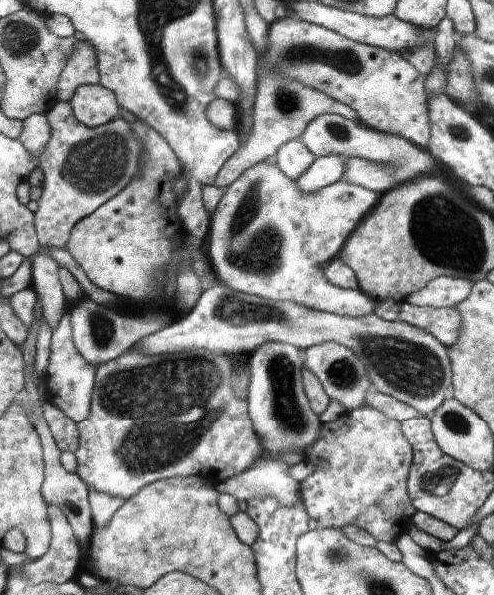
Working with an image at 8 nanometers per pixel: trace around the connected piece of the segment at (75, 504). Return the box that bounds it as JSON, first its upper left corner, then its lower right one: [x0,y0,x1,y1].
[19,294,93,565]

